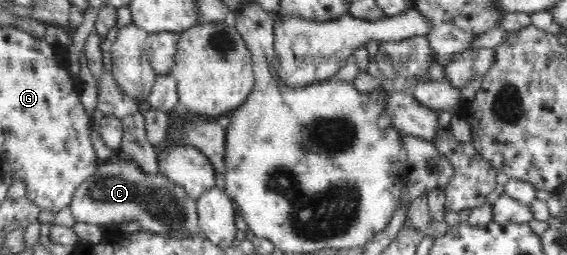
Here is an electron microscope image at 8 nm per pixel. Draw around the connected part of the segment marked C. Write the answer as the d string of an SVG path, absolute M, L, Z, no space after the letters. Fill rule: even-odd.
M118 160L115 163L103 163L97 167L96 173L91 175L74 193L69 205L72 215L77 222L93 223L98 226L108 226L112 223L136 223L140 224L140 230L168 237L176 231L187 231L193 235L198 233L198 212L196 212L196 200L186 194L186 190L170 180L170 178L158 173L148 174L136 164L136 162Z

